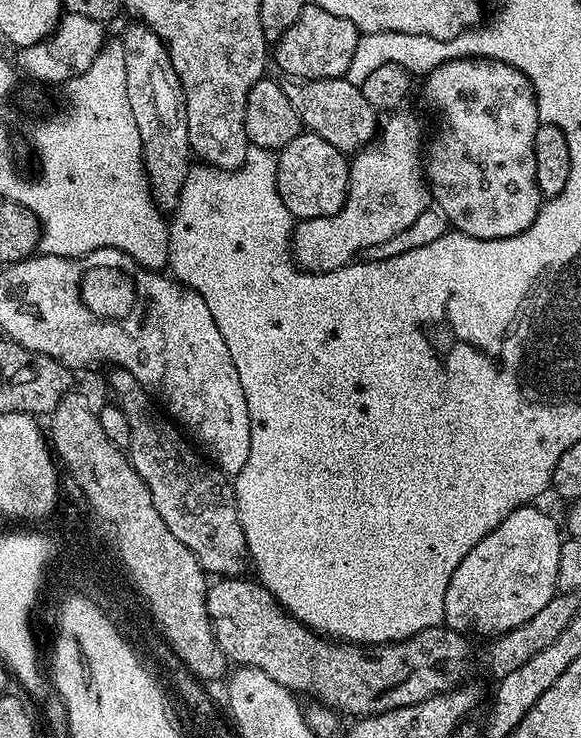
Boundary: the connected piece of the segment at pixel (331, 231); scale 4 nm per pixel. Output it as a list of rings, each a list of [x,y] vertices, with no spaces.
[[[404,110],[391,113],[383,121],[378,141],[361,148],[351,157],[348,165],[348,197],[342,211],[326,218],[301,220],[295,225],[291,238],[291,259],[304,271],[329,272],[335,268],[344,268],[353,263],[366,248],[378,246],[406,230],[420,214],[430,208],[426,164],[422,159],[422,145],[426,135],[420,129],[419,122],[406,113]]]

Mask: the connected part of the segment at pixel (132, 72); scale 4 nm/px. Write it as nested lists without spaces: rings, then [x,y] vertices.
[[[136,22],[122,37],[122,43],[126,54],[126,98],[130,98],[131,112],[138,126],[142,162],[152,200],[161,213],[172,214],[179,204],[187,174],[194,165],[184,91],[170,62],[168,47],[160,41],[153,28]]]

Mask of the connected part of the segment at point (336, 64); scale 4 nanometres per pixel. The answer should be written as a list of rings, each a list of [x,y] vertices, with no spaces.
[[[314,2],[305,3],[302,14],[298,14],[298,22],[290,26],[290,30],[274,44],[274,64],[277,64],[285,77],[297,81],[338,79],[347,77],[350,58],[354,58],[354,50],[358,46],[362,33],[356,29],[354,22],[346,22],[346,18],[338,18],[338,14],[330,14],[330,10],[322,10]]]

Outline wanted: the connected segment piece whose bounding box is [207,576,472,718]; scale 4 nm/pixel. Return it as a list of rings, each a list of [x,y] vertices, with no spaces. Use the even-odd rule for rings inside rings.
[[[223,577],[213,581],[207,592],[207,612],[210,614],[212,622],[212,630],[215,634],[217,647],[221,653],[229,659],[231,663],[239,667],[257,668],[262,670],[269,676],[274,678],[274,682],[278,682],[278,686],[286,686],[293,694],[301,694],[305,692],[306,695],[312,696],[308,698],[315,698],[319,703],[324,704],[327,708],[334,708],[341,714],[349,712],[352,718],[363,718],[365,716],[377,716],[383,712],[389,712],[395,708],[402,706],[410,706],[422,702],[426,698],[436,696],[440,692],[448,692],[452,688],[459,688],[465,683],[464,680],[468,676],[468,671],[472,668],[472,648],[468,645],[469,637],[462,632],[454,632],[445,630],[443,627],[437,626],[435,628],[427,628],[418,634],[414,634],[408,640],[397,640],[394,644],[374,644],[365,646],[363,644],[353,644],[351,642],[341,642],[336,638],[329,638],[322,636],[318,632],[312,631],[307,625],[300,623],[294,616],[289,616],[284,610],[283,604],[264,587],[263,584],[257,582],[255,579],[246,580],[246,577]]]

